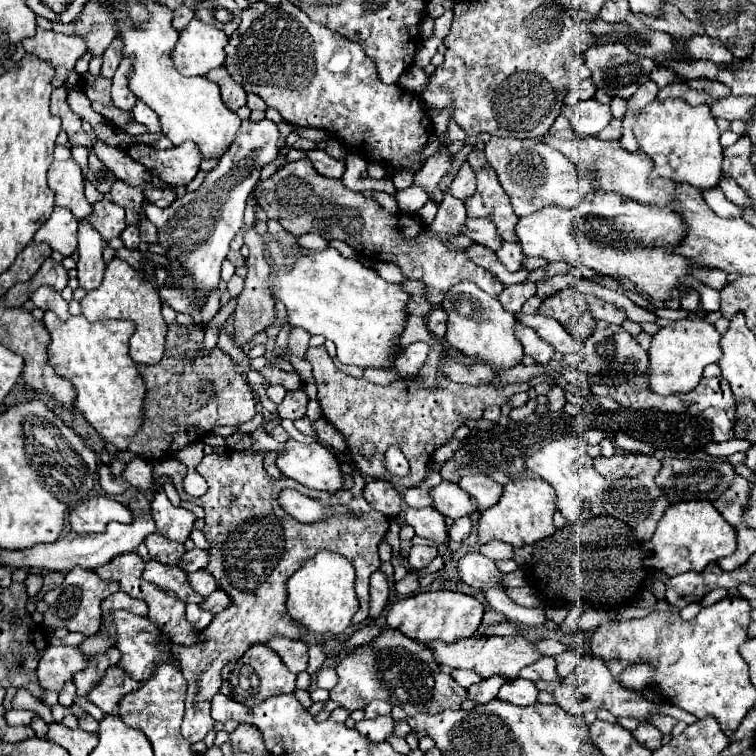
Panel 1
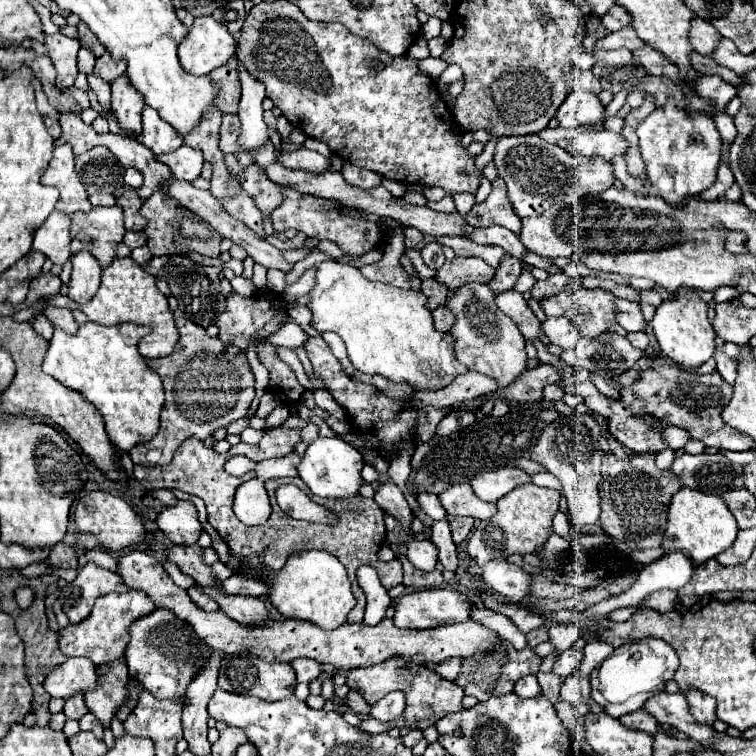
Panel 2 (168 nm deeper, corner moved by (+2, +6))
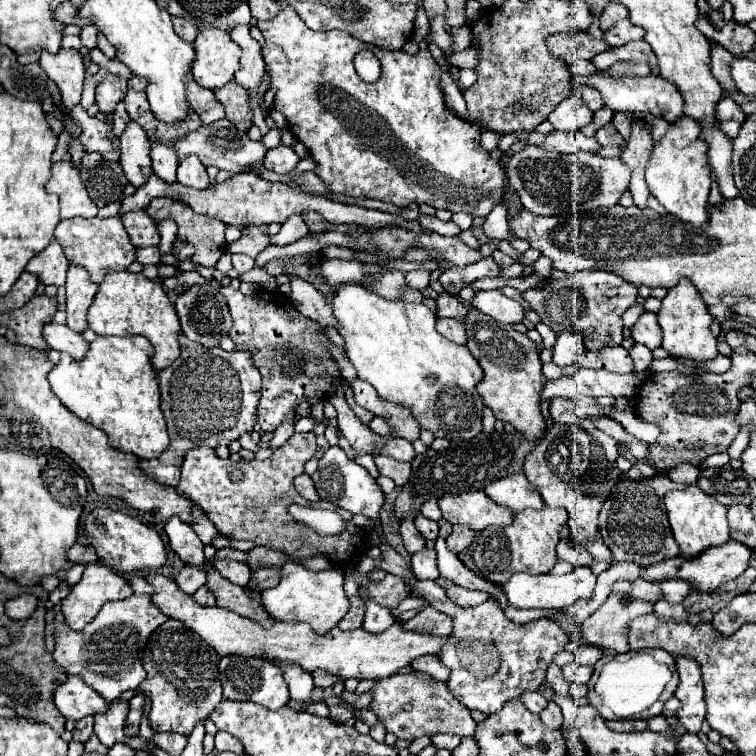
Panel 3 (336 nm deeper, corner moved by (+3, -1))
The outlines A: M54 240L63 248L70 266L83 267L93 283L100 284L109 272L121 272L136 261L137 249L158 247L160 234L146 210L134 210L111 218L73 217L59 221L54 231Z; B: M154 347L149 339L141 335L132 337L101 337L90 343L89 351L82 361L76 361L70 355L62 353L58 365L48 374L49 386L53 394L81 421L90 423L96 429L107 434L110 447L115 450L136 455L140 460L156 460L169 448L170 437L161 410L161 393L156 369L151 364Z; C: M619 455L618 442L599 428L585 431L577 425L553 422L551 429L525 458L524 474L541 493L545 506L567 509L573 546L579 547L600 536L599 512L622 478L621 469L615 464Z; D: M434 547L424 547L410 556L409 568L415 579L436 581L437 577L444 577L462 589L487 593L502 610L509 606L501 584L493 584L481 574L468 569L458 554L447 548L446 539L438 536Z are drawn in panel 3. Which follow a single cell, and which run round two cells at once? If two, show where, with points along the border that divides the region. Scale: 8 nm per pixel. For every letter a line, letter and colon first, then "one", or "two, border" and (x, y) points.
A: two, border (121, 218), (120, 220), (128, 239), (137, 248)
B: one
C: one
D: two, border (434, 548), (436, 566), (440, 575)

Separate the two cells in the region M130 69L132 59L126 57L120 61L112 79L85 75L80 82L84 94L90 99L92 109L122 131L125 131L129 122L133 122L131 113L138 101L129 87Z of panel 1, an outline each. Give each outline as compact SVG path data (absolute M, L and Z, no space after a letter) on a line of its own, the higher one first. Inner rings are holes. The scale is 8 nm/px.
M126 57L120 61L120 65L111 79L112 102L124 113L132 113L138 101L138 97L133 94L129 87L130 69L132 69L132 59Z
M85 75L81 77L80 86L84 94L90 99L92 109L98 114L102 114L112 126L118 130L125 131L127 124L133 122L131 113L124 113L113 104L111 99L112 81L109 78L97 76L97 78Z

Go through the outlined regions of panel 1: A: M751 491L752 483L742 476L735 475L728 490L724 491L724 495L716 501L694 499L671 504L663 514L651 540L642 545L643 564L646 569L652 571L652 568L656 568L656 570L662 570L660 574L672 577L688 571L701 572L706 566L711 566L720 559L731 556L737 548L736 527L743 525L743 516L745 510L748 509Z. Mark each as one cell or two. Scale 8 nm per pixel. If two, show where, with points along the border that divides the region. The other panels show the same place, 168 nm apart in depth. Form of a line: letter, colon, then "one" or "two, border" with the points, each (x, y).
A: two, border (713, 502), (713, 506), (719, 513), (735, 527)

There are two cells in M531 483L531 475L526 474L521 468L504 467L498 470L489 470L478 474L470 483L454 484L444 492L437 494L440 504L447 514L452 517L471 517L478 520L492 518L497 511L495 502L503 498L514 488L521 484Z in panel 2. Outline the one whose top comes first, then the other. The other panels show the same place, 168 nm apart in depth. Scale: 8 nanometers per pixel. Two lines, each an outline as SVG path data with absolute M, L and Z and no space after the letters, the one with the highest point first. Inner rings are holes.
M504 467L478 474L470 486L480 500L495 503L521 484L531 483L531 475L521 468Z
M470 483L454 484L437 494L440 504L452 517L471 517L478 520L492 518L497 511L495 503L480 500Z

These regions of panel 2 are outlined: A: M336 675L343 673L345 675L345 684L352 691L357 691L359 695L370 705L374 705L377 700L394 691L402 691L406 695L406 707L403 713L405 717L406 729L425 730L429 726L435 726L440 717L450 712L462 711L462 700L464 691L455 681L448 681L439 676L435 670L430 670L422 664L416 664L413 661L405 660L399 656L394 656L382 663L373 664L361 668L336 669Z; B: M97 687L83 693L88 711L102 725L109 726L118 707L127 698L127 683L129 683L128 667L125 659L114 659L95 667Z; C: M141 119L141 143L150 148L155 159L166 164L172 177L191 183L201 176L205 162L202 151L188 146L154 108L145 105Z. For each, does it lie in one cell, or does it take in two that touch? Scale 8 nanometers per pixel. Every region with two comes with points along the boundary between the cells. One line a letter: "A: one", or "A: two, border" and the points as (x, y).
A: one
B: one
C: two, border (185, 143), (173, 150), (154, 154)

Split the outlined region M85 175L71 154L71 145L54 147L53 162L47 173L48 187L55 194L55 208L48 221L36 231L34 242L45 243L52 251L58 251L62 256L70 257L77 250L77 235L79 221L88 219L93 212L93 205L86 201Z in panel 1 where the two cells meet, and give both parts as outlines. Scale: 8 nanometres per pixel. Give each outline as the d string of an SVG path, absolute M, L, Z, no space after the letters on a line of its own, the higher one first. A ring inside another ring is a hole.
M71 145L55 146L53 162L47 173L48 187L55 194L55 206L70 210L79 221L88 219L88 216L93 212L93 205L86 201L85 181L83 170L72 158Z
M55 206L48 221L36 231L34 242L45 243L52 251L70 257L77 250L79 220L70 210Z

